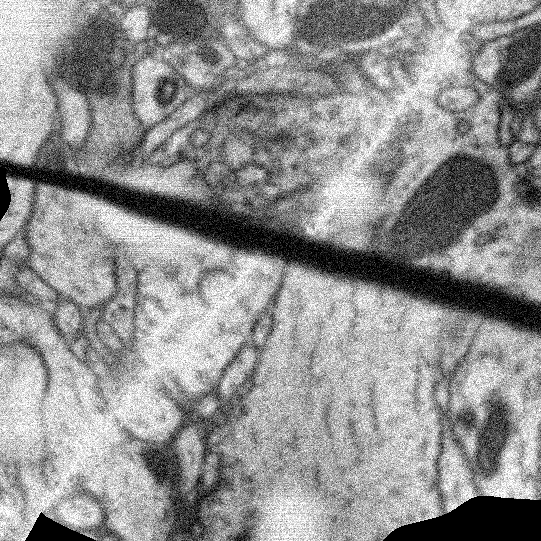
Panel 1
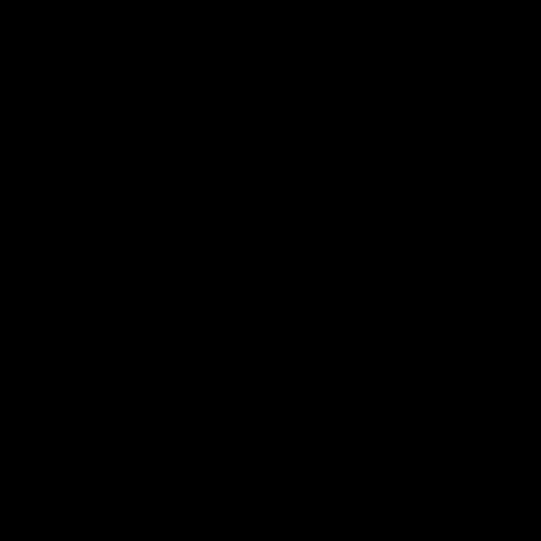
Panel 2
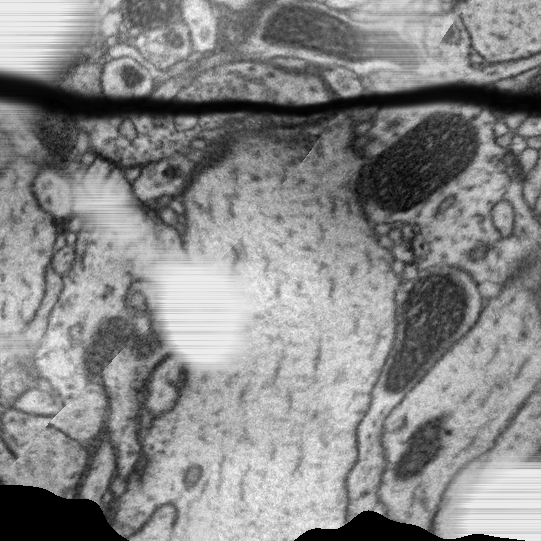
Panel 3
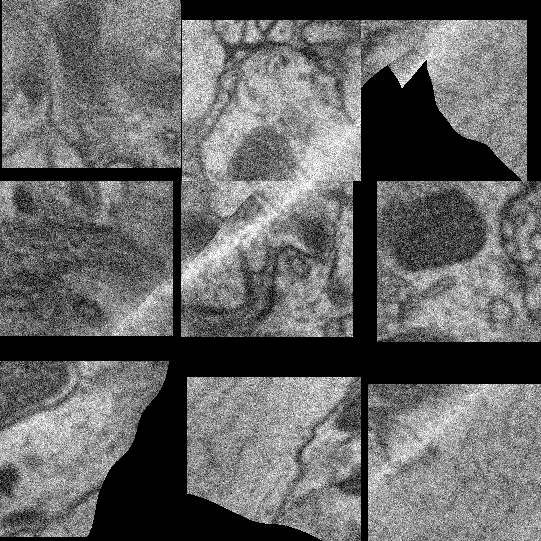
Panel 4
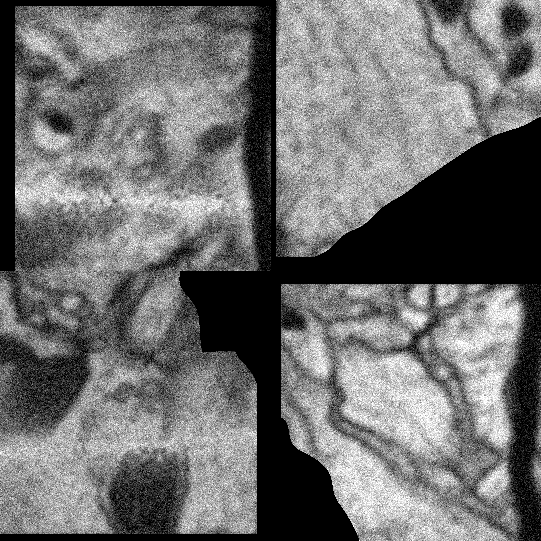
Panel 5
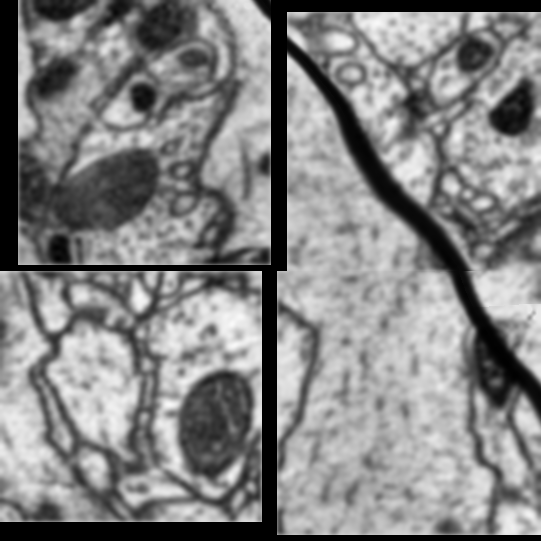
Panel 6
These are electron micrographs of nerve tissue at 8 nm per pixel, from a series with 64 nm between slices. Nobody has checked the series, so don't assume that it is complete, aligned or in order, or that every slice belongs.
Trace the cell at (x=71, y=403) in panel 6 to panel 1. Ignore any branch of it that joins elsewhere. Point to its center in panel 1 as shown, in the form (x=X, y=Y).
(x=77, y=261)

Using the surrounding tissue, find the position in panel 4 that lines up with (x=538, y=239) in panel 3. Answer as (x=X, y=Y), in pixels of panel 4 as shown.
(x=138, y=373)

